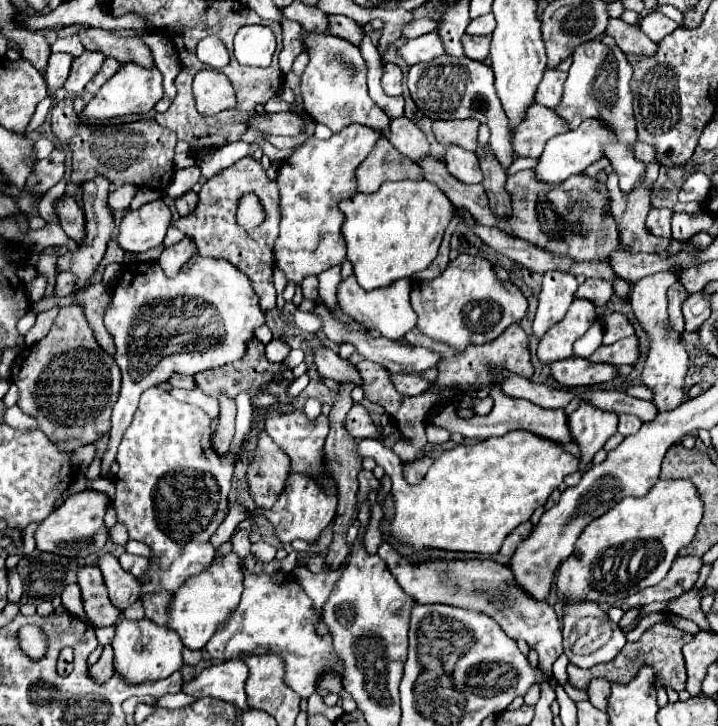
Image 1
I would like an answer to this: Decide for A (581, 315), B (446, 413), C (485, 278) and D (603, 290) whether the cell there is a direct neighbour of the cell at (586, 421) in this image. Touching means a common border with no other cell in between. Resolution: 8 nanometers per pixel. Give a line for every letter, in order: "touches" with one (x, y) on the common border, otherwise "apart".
A: apart
B: touches (568, 429)
C: apart
D: apart

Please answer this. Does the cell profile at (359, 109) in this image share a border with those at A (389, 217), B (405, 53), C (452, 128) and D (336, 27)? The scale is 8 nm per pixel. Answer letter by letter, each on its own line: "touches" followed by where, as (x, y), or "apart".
A: apart
B: apart
C: apart
D: touches (344, 39)

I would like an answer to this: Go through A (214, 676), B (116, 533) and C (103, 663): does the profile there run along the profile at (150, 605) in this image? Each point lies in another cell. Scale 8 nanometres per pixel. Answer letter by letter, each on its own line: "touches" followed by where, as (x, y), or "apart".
A: apart
B: apart
C: apart

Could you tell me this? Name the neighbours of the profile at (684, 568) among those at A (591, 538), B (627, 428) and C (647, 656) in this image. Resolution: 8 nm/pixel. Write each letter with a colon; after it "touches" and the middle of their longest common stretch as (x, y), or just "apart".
A: touches (650, 586)
B: apart
C: apart

